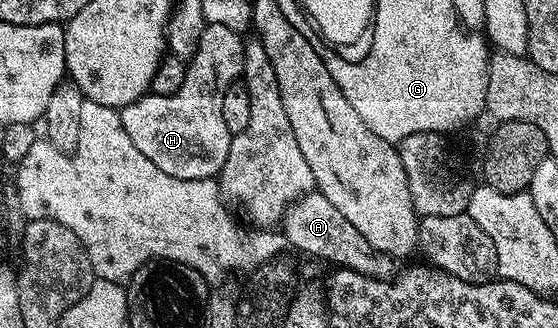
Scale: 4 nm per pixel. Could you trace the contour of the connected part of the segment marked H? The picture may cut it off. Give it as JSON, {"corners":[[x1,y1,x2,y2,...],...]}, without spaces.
{"corners":[[221,23,204,24,203,33,197,43,197,51,190,61,186,62,185,83,173,95,157,95,148,92,138,97,133,103,124,105,118,110,121,127,125,127,125,135,133,139,133,145,141,155,145,155,165,175,173,175,173,179,185,179,192,183,202,183,218,178,221,167,225,167,225,159,229,159,229,147,233,134,225,127,225,115,221,115,221,99,223,93,235,81,240,80,243,71,244,34,238,29,230,29]]}

